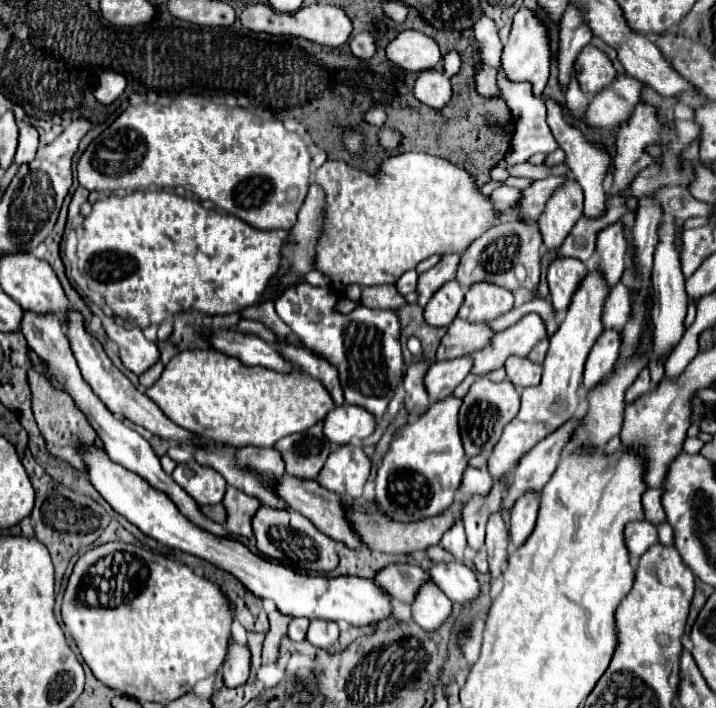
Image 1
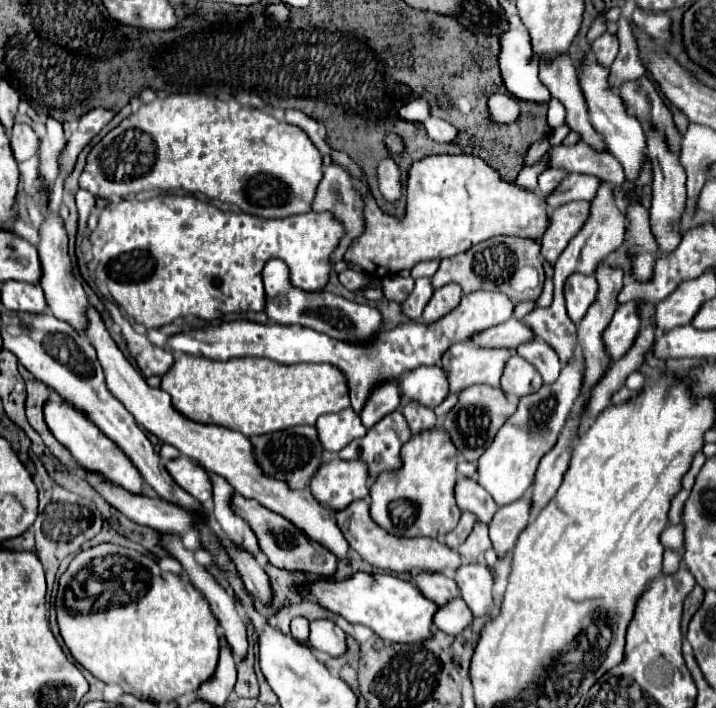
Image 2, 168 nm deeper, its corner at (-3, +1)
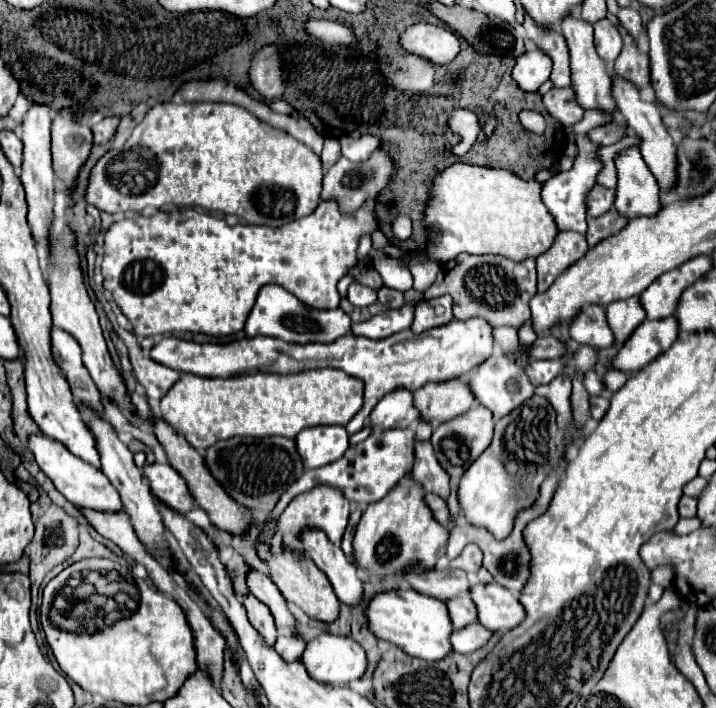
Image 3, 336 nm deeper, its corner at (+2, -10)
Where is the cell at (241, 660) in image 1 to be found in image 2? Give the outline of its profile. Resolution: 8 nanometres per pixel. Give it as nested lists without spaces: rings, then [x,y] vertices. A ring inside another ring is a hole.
[[[162,533],[162,545],[170,551],[170,555],[174,555],[180,563],[182,563],[182,567],[186,569],[186,573],[188,573],[188,577],[190,577],[190,581],[194,583],[194,587],[198,589],[198,591],[202,591],[204,593],[204,597],[208,599],[208,603],[210,603],[210,609],[212,609],[212,613],[216,615],[216,619],[220,621],[220,627],[222,627],[222,633],[224,633],[224,637],[226,637],[226,643],[230,645],[230,649],[232,649],[232,653],[234,653],[234,657],[238,659],[238,661],[244,661],[246,659],[246,653],[248,653],[248,637],[246,637],[246,623],[244,623],[244,619],[240,617],[240,613],[238,613],[238,609],[236,609],[236,603],[234,603],[234,599],[218,585],[218,581],[202,567],[202,565],[198,565],[196,561],[194,561],[194,553],[192,551],[188,551],[184,545],[182,545],[182,537],[178,537],[178,535],[172,535],[172,533]]]

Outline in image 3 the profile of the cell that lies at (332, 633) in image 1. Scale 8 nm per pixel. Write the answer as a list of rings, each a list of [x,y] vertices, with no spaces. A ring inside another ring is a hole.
[[[319,634],[307,642],[303,664],[317,682],[339,686],[359,680],[365,674],[367,654],[351,638]]]

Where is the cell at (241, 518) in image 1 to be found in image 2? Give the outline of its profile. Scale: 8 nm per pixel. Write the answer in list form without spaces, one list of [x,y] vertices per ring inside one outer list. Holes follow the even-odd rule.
[[[206,471],[212,481],[214,481],[214,519],[220,523],[222,531],[234,541],[238,543],[242,549],[248,551],[256,551],[258,549],[258,541],[254,537],[254,531],[250,529],[250,525],[246,525],[246,521],[242,521],[242,517],[238,517],[232,509],[230,509],[230,497],[234,497],[234,489],[224,481],[224,477],[214,475]]]

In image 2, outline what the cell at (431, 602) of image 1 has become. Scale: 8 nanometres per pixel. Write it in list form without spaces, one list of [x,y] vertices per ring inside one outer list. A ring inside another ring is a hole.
[[[456,597],[454,601],[450,601],[450,605],[442,605],[438,607],[438,613],[434,615],[434,627],[450,633],[450,635],[458,635],[462,633],[464,627],[468,627],[472,623],[472,613],[470,609],[466,609],[466,603]]]

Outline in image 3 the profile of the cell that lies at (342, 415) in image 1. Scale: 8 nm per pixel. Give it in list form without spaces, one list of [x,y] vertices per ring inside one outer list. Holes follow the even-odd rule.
[[[317,426],[301,430],[295,442],[303,468],[313,470],[339,460],[349,448],[349,434],[343,426]]]

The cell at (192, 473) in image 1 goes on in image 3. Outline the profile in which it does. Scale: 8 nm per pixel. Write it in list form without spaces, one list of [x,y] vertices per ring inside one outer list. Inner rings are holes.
[[[145,464],[143,476],[149,482],[155,500],[175,508],[179,514],[193,510],[193,496],[189,494],[185,480],[169,464]]]

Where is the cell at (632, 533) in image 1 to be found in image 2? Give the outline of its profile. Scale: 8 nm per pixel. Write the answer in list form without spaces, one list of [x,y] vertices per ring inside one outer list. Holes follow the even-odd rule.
[[[668,525],[668,527],[662,531],[662,537],[660,537],[662,545],[664,545],[664,547],[670,547],[670,549],[674,549],[674,551],[680,551],[682,545],[684,545],[684,535],[682,535],[682,531],[684,531],[682,525]]]

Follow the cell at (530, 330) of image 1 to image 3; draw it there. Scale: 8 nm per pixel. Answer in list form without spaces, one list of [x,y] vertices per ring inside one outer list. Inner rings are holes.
[[[449,380],[441,384],[425,384],[413,394],[413,404],[425,422],[445,422],[467,412],[475,404],[465,380]]]

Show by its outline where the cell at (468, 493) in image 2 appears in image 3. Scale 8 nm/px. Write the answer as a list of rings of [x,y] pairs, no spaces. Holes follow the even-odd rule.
[[[425,494],[425,502],[427,502],[427,508],[431,508],[433,518],[439,524],[447,524],[449,522],[449,508],[447,508],[447,502],[445,500],[441,500],[435,494]]]

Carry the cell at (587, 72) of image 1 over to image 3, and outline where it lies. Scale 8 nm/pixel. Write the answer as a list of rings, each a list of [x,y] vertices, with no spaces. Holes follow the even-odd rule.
[[[597,20],[595,24],[595,46],[597,46],[597,54],[611,66],[615,62],[615,58],[619,56],[621,52],[621,34],[619,30],[607,20]]]

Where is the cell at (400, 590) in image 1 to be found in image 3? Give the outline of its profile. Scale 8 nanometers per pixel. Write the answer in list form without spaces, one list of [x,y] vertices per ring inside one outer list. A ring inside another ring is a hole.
[[[461,594],[453,600],[447,600],[447,608],[449,608],[449,616],[453,620],[455,630],[477,622],[477,606],[473,604],[471,596],[467,596],[467,594]]]

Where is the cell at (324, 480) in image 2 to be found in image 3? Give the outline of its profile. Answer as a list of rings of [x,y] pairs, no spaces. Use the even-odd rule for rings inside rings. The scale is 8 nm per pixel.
[[[317,486],[317,488],[309,490],[309,492],[303,492],[303,494],[295,496],[289,502],[289,506],[283,510],[283,514],[275,522],[275,526],[277,526],[279,534],[281,534],[283,546],[301,552],[299,534],[305,528],[323,530],[333,544],[341,544],[341,538],[343,538],[343,532],[345,532],[345,526],[347,526],[347,520],[349,520],[349,512],[351,512],[351,504],[343,496],[343,492],[339,492],[337,488],[331,488],[331,486]]]

